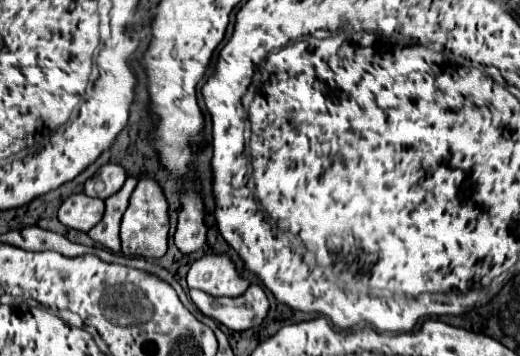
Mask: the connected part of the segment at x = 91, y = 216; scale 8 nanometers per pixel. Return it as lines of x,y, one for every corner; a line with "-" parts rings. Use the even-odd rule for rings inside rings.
84,193
70,195
58,211
58,219
78,231
92,229
104,215
104,201
88,197

